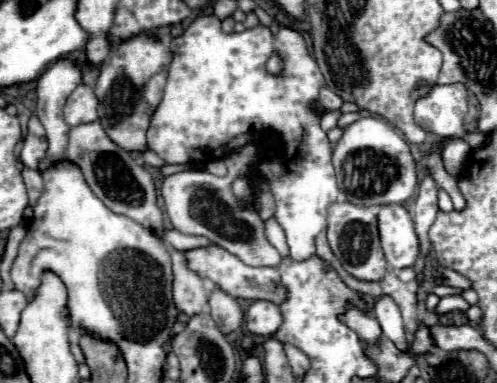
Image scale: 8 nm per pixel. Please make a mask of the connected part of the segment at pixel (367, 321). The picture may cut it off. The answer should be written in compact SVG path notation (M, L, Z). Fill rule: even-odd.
M348 305L348 311L342 317L342 321L346 325L350 325L364 341L368 341L370 347L374 347L382 337L382 331L380 331L380 325L376 323L376 319L366 315L366 313L362 313L360 309L356 309L352 305Z

